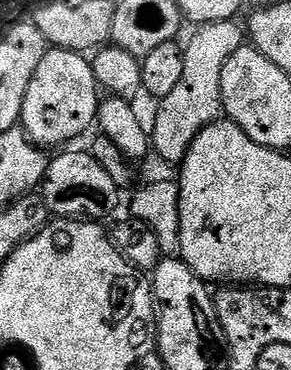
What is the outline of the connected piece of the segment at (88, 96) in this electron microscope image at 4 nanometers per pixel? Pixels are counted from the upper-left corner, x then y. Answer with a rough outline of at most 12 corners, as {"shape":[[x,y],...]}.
{"shape":[[49,47],[20,124],[45,150],[96,124],[91,59]]}

